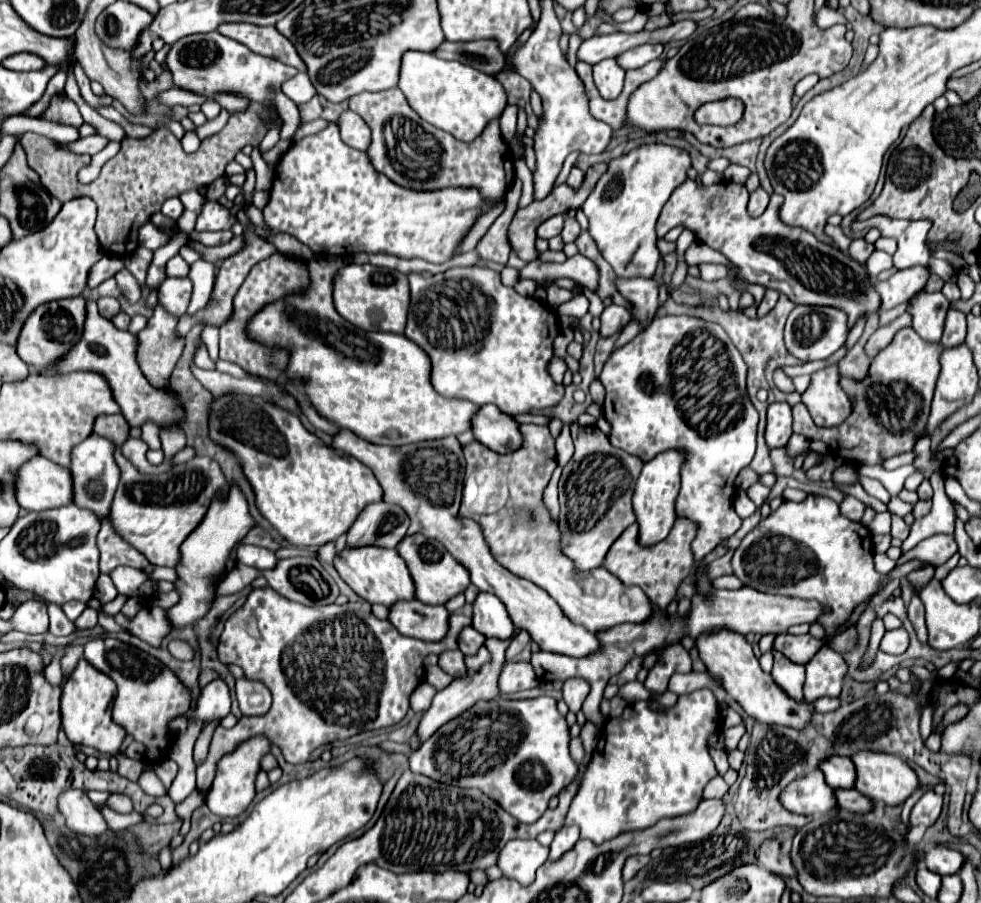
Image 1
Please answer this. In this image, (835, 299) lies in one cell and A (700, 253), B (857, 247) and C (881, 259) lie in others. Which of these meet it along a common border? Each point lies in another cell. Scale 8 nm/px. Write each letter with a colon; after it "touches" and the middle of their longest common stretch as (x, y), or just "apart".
A: touches (716, 250)
B: touches (856, 260)
C: touches (868, 270)

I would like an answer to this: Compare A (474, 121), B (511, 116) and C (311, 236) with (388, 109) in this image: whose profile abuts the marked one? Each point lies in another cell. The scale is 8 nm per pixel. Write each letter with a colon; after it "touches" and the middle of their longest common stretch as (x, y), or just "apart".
A: touches (438, 127)
B: touches (505, 139)
C: touches (418, 190)

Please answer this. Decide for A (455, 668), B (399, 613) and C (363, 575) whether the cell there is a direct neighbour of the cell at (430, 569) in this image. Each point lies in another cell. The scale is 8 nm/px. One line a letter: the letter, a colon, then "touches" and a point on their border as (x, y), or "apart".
A: apart
B: touches (427, 603)
C: touches (408, 571)

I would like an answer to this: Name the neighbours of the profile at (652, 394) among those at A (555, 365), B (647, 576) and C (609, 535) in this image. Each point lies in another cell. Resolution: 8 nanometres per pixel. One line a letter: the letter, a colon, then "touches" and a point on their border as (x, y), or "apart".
A: apart
B: touches (694, 535)
C: touches (623, 449)

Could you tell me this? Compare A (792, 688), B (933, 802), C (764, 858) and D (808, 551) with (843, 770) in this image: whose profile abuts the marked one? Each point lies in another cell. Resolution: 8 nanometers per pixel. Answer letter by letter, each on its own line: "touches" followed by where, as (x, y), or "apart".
A: apart
B: apart
C: apart
D: apart

